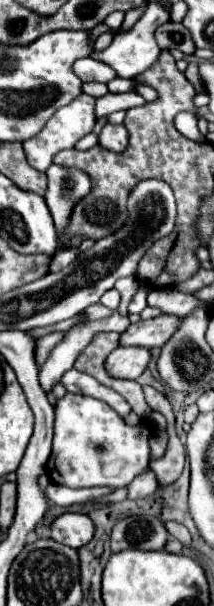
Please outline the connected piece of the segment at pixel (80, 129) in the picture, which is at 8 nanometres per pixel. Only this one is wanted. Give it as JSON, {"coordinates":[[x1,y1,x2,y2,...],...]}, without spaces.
{"coordinates":[[81,94,79,98,75,98,71,104,59,108,53,118,47,122,47,126,35,136,35,138,29,138,23,142,23,148,25,148,25,154,27,154,27,160,29,164,39,170,39,172,45,172,51,162,53,162,53,156,61,150,67,150,67,148,73,148,77,140,81,140,85,134,93,132,93,126,95,126,95,98,87,96,87,94]]}

